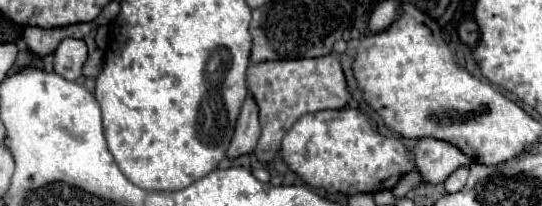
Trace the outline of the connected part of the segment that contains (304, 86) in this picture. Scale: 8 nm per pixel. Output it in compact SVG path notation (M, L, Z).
M321 56L321 58L303 58L303 60L271 60L271 62L261 62L261 64L251 64L247 70L247 86L253 98L257 100L259 106L259 120L261 120L261 138L255 148L255 156L261 162L271 162L273 156L281 148L281 140L285 132L303 116L309 112L321 112L321 110L339 110L349 102L349 92L345 84L345 76L341 70L341 64L333 56Z

